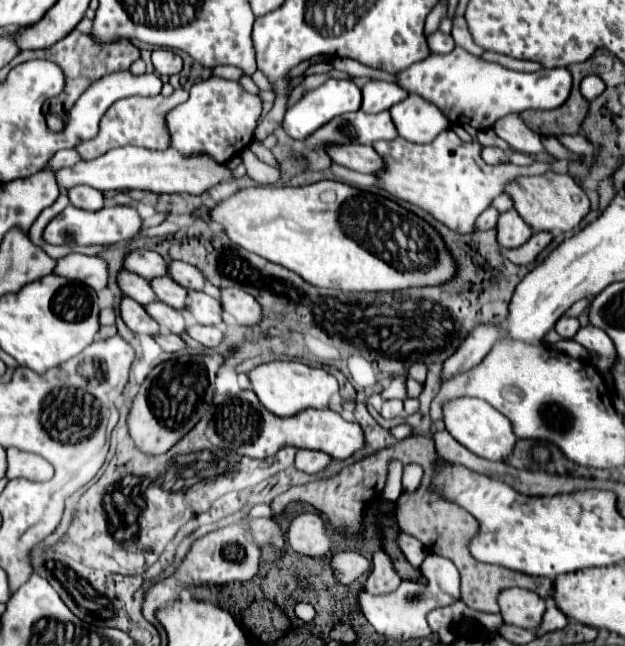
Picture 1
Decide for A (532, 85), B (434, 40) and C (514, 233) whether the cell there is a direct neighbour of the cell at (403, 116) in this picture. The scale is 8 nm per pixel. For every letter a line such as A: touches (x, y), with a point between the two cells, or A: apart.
A: touches (432, 104)
B: apart
C: apart

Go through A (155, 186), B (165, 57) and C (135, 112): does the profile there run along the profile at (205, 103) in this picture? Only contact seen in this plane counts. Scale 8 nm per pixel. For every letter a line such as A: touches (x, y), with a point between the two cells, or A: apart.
A: touches (195, 153)
B: apart
C: touches (166, 116)

